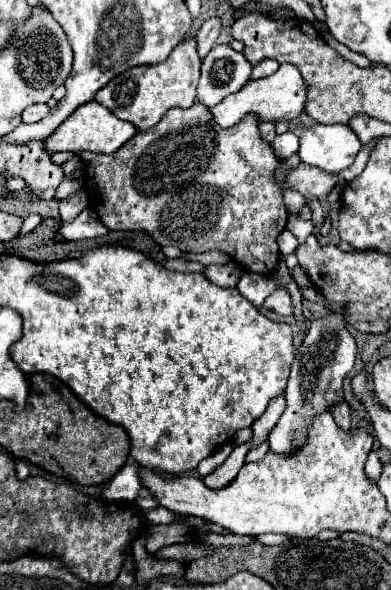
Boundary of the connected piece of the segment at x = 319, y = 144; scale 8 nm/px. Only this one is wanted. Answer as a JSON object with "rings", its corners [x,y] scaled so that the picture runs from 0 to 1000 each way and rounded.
{"rings":[[[803,212],[767,229],[762,263],[777,276],[839,293],[895,283],[926,242],[890,212]]]}

